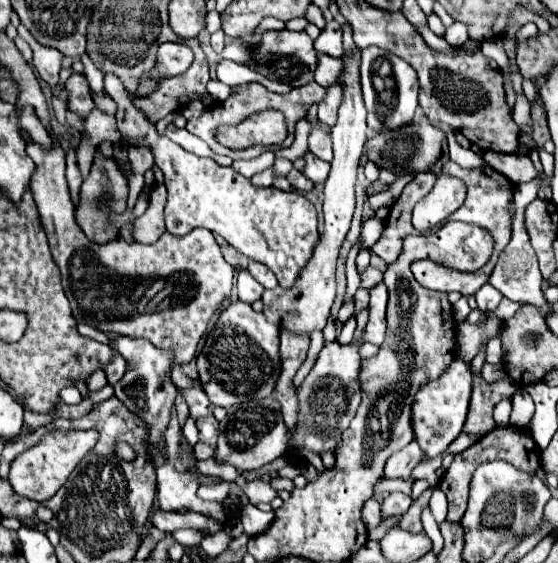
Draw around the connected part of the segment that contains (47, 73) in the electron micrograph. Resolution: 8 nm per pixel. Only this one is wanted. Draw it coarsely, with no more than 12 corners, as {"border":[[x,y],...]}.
{"border":[[19,25],[19,37],[33,51],[33,67],[51,87],[57,85],[63,55],[35,43]]}

